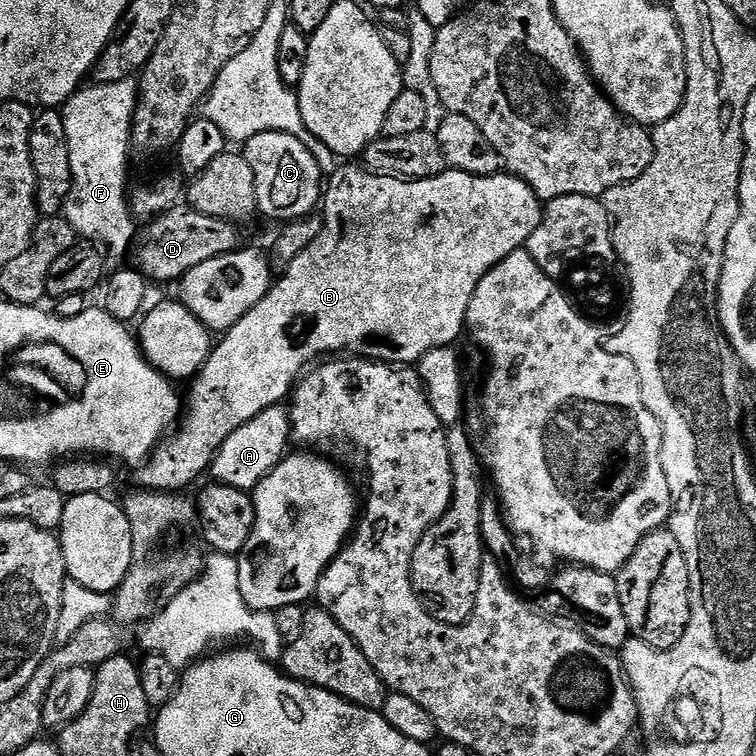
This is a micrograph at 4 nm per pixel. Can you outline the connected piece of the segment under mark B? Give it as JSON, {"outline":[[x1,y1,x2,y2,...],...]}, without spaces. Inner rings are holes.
{"outline":[[341,166,327,181,322,192,324,229,318,234,318,238,314,238,314,242,310,242,305,252,298,254,298,258,290,262,290,266,268,289,268,294,262,298,262,302,258,302,258,306,251,308,235,326,219,337,218,343,208,355,208,360,202,366,202,370,191,381,192,389,189,390,188,396,186,392,186,415,179,421,175,431,161,440,151,456,139,465,141,484,139,487,150,492,175,492,177,494,188,490,184,488,190,487,203,472,205,475,211,469,216,451,222,446,222,442,226,442,226,438,230,438,230,434,234,434,234,430,238,430,238,426,250,422,250,418,262,414,262,410,287,401,298,383,298,378,304,375,309,366,315,365,321,358,348,353,361,358,379,360,382,364,416,366,419,365,421,358,433,352,434,349,455,345,460,332,462,336,465,331,470,298,474,298,474,290,478,282,482,282,482,278,486,278,486,274,490,274,490,270,494,270,494,266,498,266,502,258,510,258,510,254,521,251,527,245,530,234,538,230,538,222,542,222,543,217,544,204,540,197,534,194,532,187,524,180,511,174,471,176,465,172,449,170,429,180,406,180,398,176,377,176,376,173,360,166,357,168]]}

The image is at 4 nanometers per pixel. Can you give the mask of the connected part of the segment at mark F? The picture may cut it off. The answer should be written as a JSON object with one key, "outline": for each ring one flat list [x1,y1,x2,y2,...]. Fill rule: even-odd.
{"outline":[[135,79,109,84,92,82,81,87,62,105,72,171,72,189,62,214,70,226,74,226,77,237,96,245,109,261,126,255,128,247,130,252,138,236,128,184,128,152,132,148,132,119,136,113,137,95]]}

